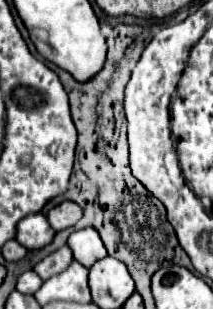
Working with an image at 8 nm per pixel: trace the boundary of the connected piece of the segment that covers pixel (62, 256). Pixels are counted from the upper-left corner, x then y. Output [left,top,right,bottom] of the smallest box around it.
[33,245,73,281]

